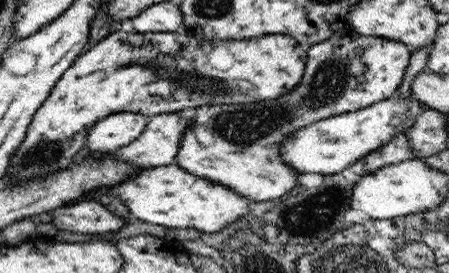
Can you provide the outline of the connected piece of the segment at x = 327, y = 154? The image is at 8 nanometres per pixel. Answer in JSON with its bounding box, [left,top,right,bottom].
[279,95,423,174]

